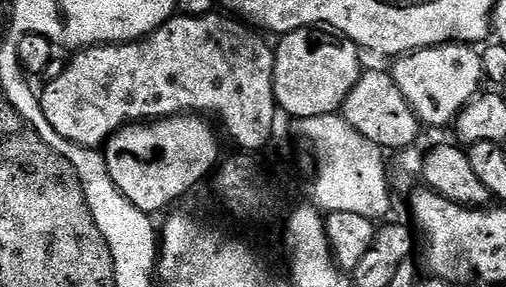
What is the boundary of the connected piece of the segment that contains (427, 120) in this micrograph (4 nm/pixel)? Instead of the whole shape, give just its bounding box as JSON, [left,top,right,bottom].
[390,43,486,128]

